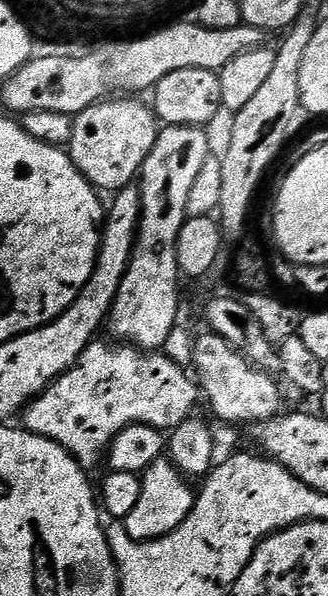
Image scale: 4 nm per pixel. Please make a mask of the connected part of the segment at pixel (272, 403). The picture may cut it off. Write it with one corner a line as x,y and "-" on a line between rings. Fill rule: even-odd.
204,331
196,339
195,369
199,372
202,396
223,421
236,421
237,424
246,426
248,423
268,421
270,417
280,416
284,408
276,378
266,369
252,365
243,354
232,349
227,341
216,333

